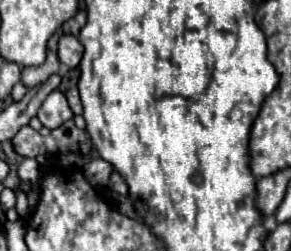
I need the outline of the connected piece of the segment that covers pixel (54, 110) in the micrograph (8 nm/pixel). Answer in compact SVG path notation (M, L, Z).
M52 91L46 97L46 101L42 103L40 111L38 111L38 119L48 129L56 129L56 127L60 127L64 121L68 121L72 117L74 117L74 113L72 113L72 109L70 109L70 105L68 105L62 91Z

